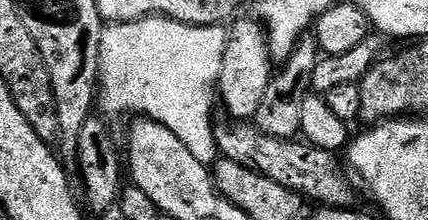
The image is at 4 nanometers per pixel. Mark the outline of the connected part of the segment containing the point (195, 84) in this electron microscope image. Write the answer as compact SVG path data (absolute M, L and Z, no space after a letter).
M147 16L133 24L110 24L103 27L98 55L101 99L106 99L112 107L122 112L138 112L134 114L168 126L168 130L172 130L172 134L176 134L176 138L188 146L196 162L213 165L220 153L214 137L216 117L210 111L214 104L216 108L216 85L226 57L228 32L224 29L217 24L181 24L179 20L169 20L166 16Z

